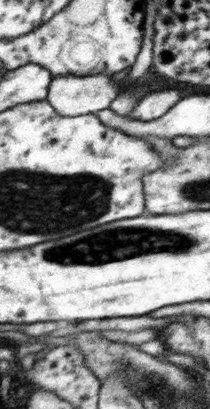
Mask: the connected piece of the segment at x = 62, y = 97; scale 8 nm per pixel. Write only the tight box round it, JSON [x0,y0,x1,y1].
[48,75,123,117]

